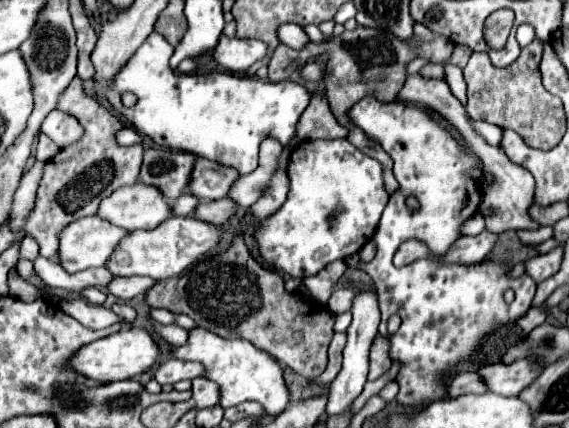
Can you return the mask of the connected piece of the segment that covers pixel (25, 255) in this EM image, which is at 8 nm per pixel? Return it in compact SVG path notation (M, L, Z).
M24 237L24 241L22 241L22 249L20 249L20 257L22 257L22 259L30 259L30 261L34 261L36 255L38 255L36 239L34 239L34 237Z

